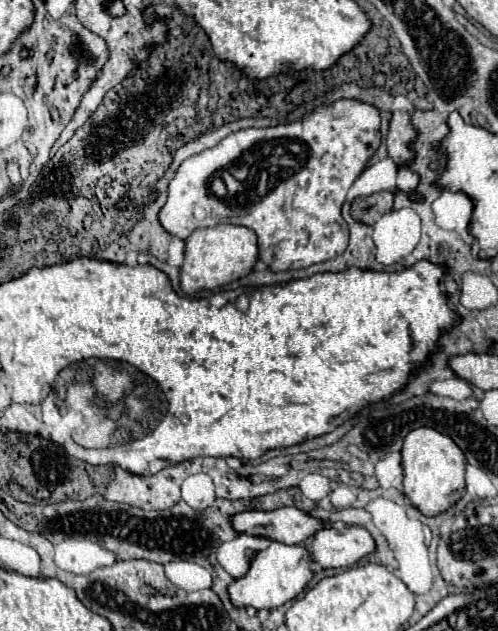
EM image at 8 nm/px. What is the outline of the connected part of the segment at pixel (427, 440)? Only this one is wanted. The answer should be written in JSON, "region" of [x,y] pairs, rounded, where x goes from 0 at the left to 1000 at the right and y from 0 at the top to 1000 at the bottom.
{"region":[[[839,678],[811,694],[807,742],[811,742],[811,786],[851,818],[892,815],[912,802],[904,789],[912,783],[928,783],[932,777],[932,742],[936,742],[932,716],[912,704],[912,697],[904,697],[904,691],[892,691],[880,681]]]}

